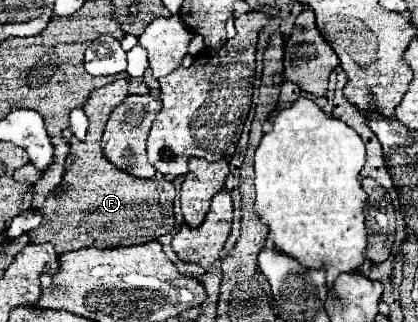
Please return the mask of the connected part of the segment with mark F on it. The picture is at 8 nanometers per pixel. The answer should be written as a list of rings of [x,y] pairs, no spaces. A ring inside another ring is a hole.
[[[122,78],[116,80],[114,84],[102,86],[98,90],[94,90],[88,98],[88,102],[84,104],[84,112],[90,120],[88,126],[88,134],[84,140],[70,140],[70,152],[74,156],[74,162],[68,166],[62,182],[48,194],[44,206],[40,208],[42,212],[42,222],[36,230],[30,230],[28,236],[34,244],[42,244],[42,242],[52,242],[56,254],[64,254],[76,248],[86,248],[86,246],[96,246],[96,248],[118,248],[118,246],[134,246],[134,244],[144,244],[144,234],[148,234],[148,242],[150,240],[158,240],[160,236],[168,234],[174,228],[174,184],[168,182],[164,176],[156,176],[152,180],[144,180],[144,178],[136,178],[130,176],[128,172],[118,170],[116,166],[112,166],[104,154],[102,154],[102,134],[104,134],[104,126],[108,122],[108,114],[120,106],[120,102],[124,102],[124,98],[130,94],[130,78]],[[160,218],[168,218],[168,222],[164,222],[164,230],[160,230]],[[144,222],[148,222],[148,226],[152,226],[152,230],[148,230],[148,226],[144,226]]]

